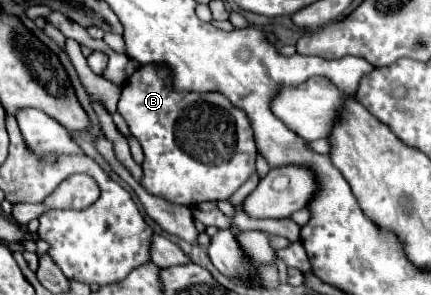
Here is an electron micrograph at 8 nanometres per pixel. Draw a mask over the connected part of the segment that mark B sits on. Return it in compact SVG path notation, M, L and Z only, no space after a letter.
M145 65L139 67L121 91L117 111L129 125L131 133L143 147L143 179L141 187L173 205L199 205L205 201L225 201L233 195L253 173L257 149L253 141L253 131L249 129L249 119L237 107L233 107L219 93L177 93L171 89L169 73L165 67Z

